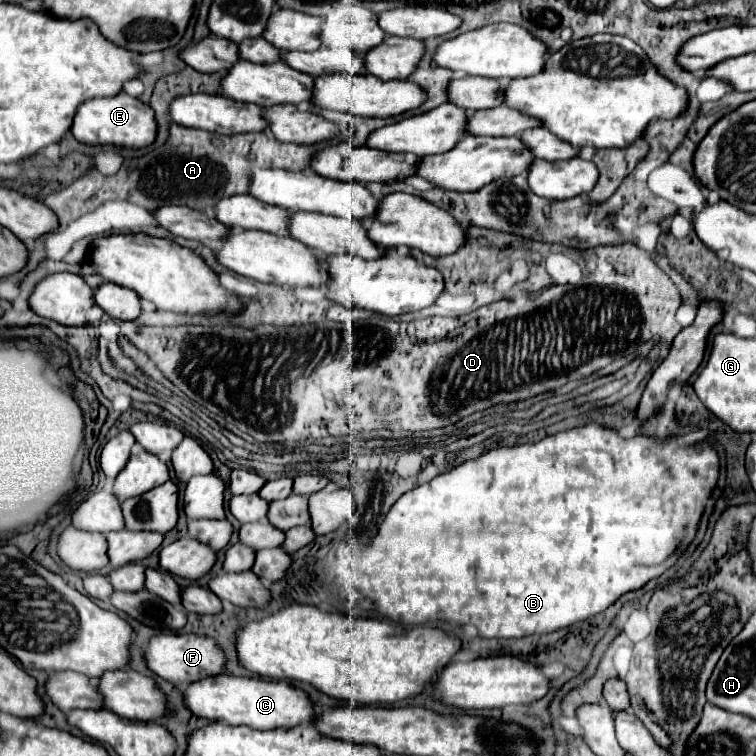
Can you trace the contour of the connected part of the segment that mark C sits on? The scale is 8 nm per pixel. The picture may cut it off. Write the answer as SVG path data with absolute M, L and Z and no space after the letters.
M227 674L197 680L181 690L185 706L199 718L219 720L227 724L245 724L261 730L291 728L301 722L313 720L311 702L305 692L289 686L287 682L267 682L259 678L237 678Z

